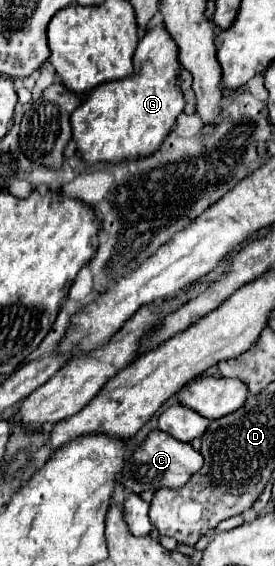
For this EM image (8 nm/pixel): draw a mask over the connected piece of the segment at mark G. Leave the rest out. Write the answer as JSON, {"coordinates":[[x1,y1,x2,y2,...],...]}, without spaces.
{"coordinates":[[164,27,148,31,136,47,134,73,92,89,70,119,72,139,84,163,120,163,156,153,184,109,184,95,176,83,178,71,178,47,168,31]]}

